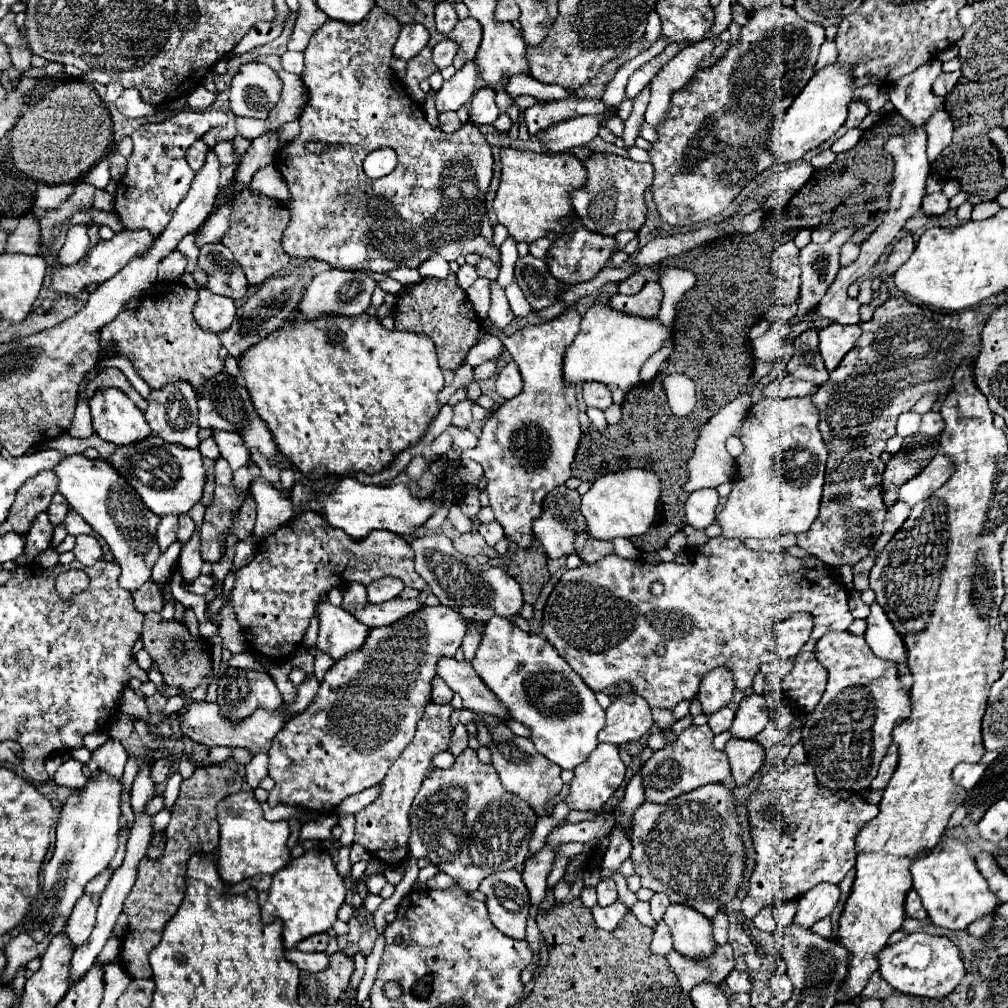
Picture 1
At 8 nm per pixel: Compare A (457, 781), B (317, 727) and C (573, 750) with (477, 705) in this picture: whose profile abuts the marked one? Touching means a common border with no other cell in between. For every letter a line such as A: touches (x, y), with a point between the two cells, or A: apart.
A: apart
B: touches (439, 660)
C: touches (491, 690)

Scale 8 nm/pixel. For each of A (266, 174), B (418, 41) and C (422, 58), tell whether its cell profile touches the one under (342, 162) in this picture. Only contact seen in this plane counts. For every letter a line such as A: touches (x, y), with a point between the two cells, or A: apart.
A: touches (283, 177)
B: touches (395, 40)
C: touches (408, 93)

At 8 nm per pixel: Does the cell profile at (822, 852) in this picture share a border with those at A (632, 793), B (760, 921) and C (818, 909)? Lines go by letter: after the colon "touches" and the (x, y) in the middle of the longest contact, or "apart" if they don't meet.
A: apart
B: touches (762, 908)
C: touches (818, 885)

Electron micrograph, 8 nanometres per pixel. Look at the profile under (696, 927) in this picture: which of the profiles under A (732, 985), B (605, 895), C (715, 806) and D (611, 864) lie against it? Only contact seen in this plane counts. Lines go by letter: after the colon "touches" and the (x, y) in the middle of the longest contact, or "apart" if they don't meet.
A: apart
B: apart
C: touches (693, 907)
D: apart

